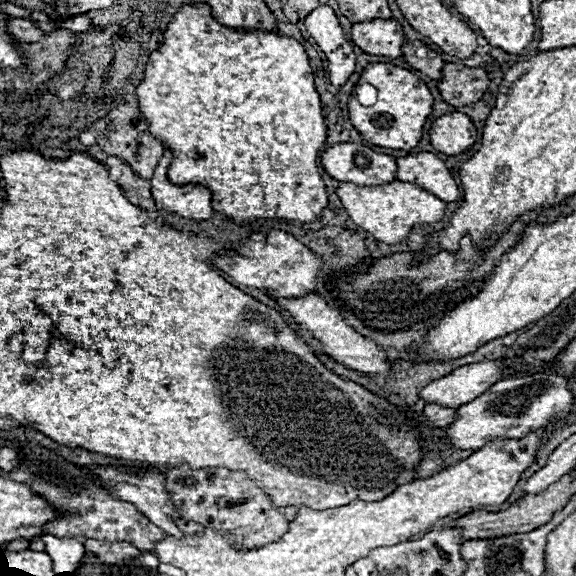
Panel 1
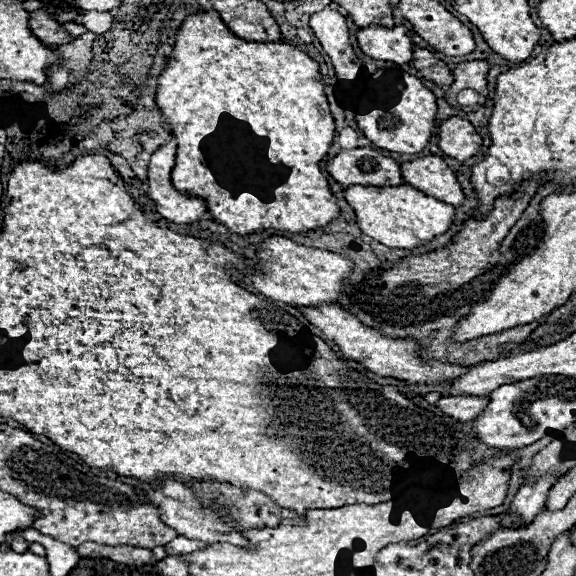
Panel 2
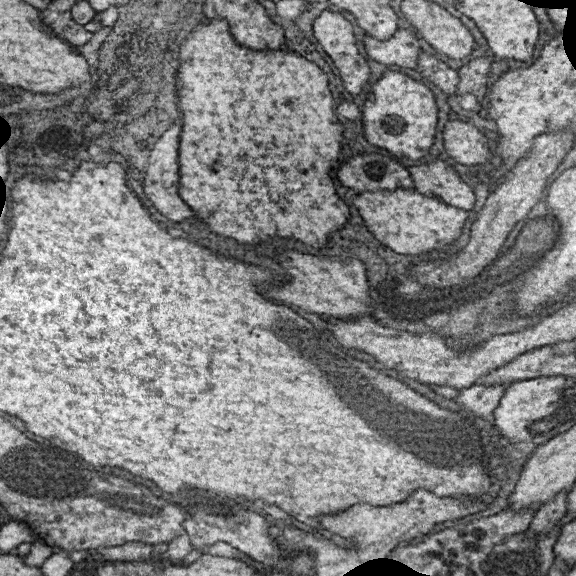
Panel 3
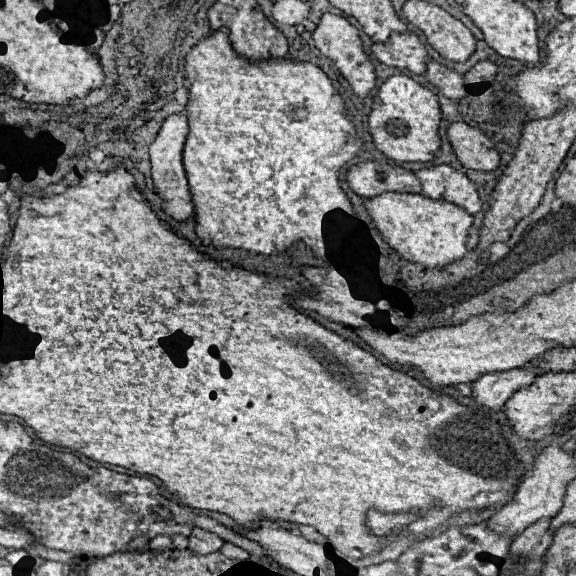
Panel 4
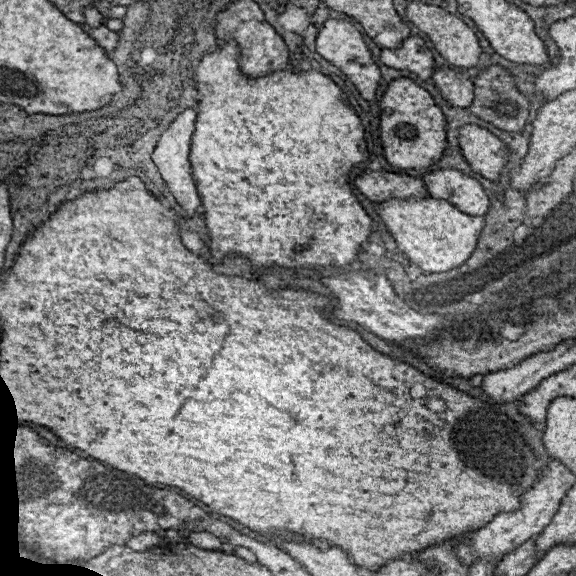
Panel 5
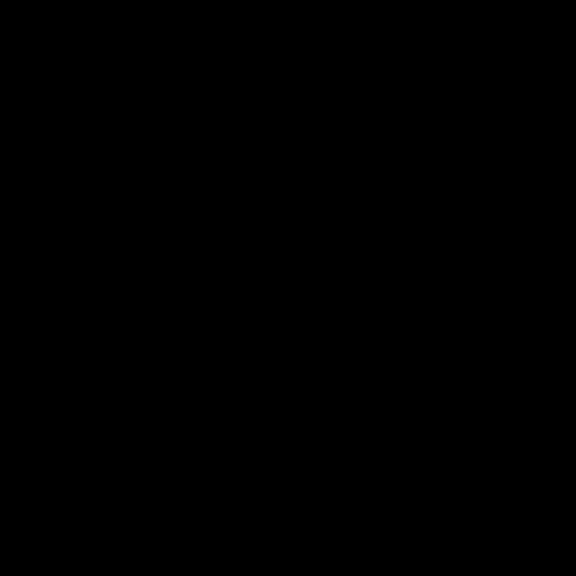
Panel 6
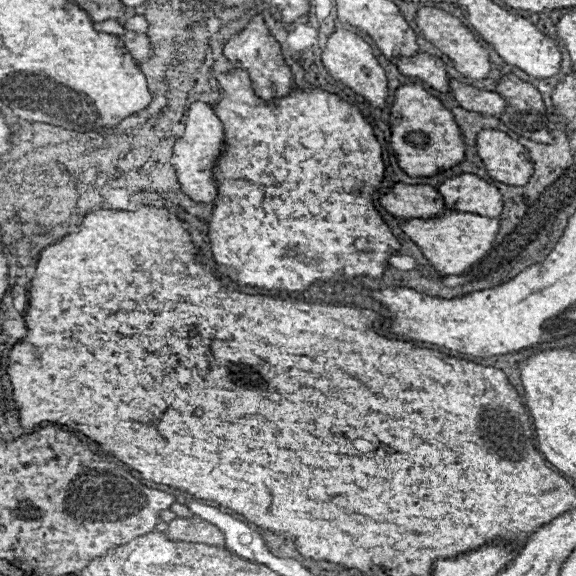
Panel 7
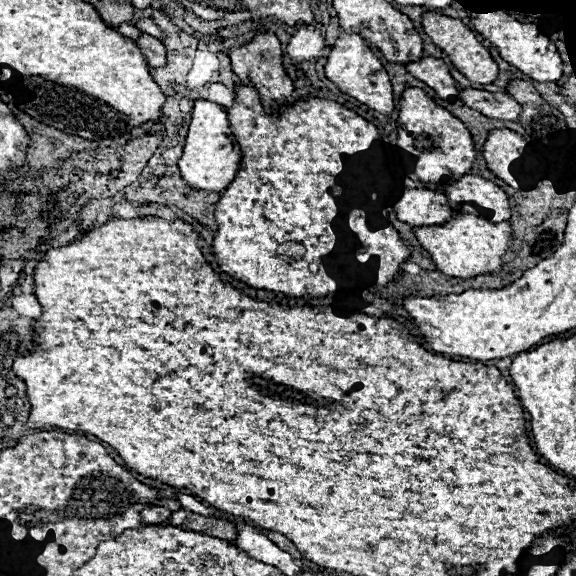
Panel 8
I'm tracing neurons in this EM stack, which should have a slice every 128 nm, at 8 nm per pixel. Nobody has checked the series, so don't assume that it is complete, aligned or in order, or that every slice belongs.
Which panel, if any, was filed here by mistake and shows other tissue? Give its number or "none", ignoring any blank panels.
none

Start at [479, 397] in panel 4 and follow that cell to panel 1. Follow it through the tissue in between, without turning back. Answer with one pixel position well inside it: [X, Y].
[437, 416]

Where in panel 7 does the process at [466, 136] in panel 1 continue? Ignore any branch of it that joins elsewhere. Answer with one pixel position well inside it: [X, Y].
[503, 158]

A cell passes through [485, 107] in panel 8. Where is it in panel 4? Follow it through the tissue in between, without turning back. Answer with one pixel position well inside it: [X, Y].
[451, 84]

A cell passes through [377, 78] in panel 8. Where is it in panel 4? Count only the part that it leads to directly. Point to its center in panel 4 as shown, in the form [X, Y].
[336, 37]

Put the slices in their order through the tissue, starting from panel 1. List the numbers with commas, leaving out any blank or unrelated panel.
1, 2, 3, 4, 5, 7, 8

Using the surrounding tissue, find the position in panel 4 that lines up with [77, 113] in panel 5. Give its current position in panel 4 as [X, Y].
[77, 113]

